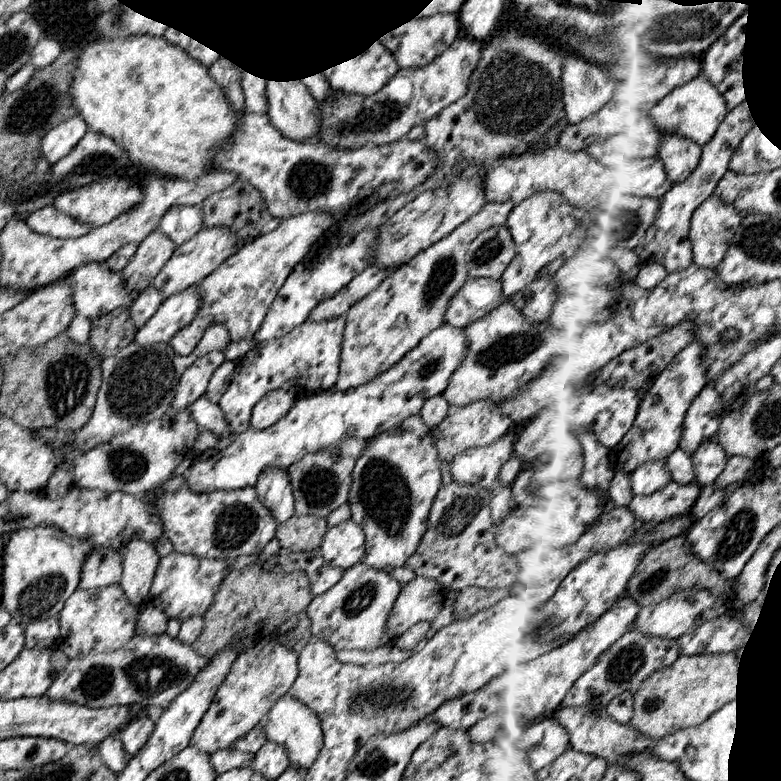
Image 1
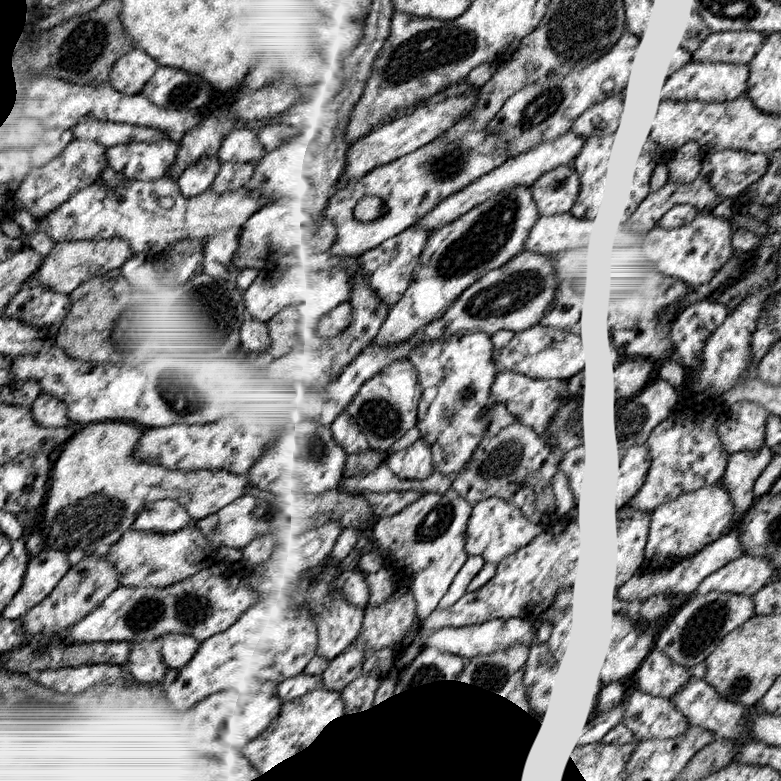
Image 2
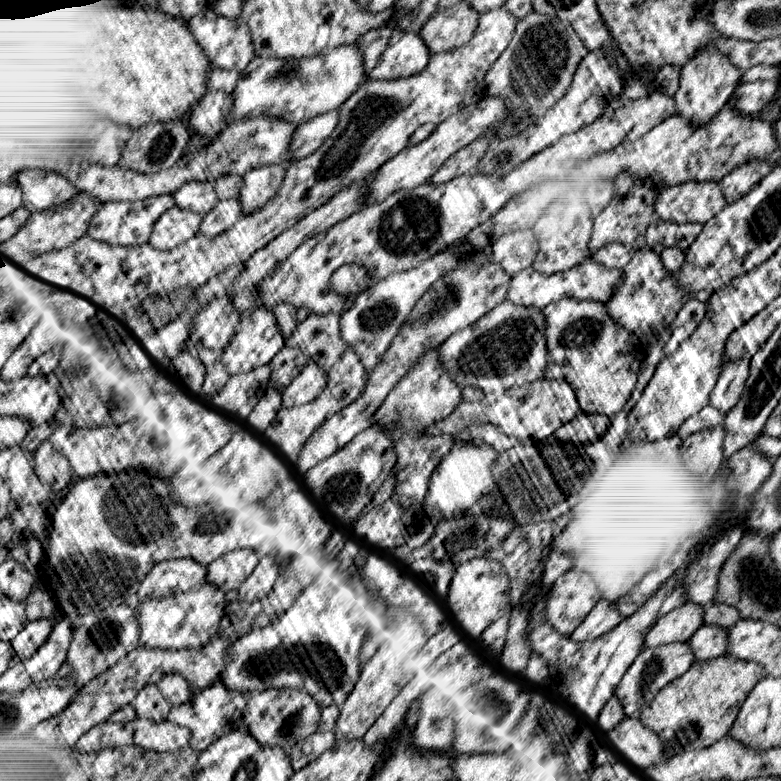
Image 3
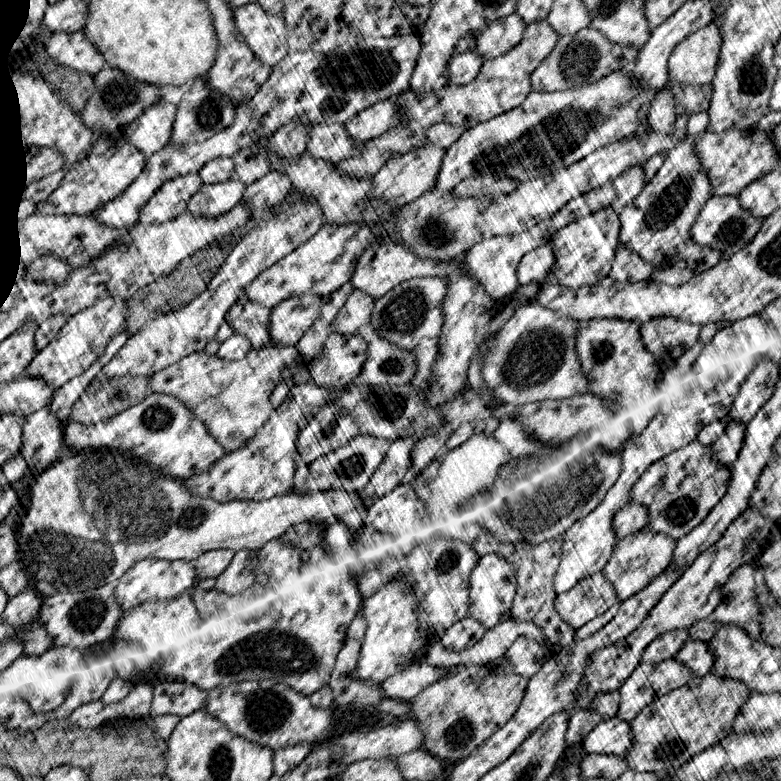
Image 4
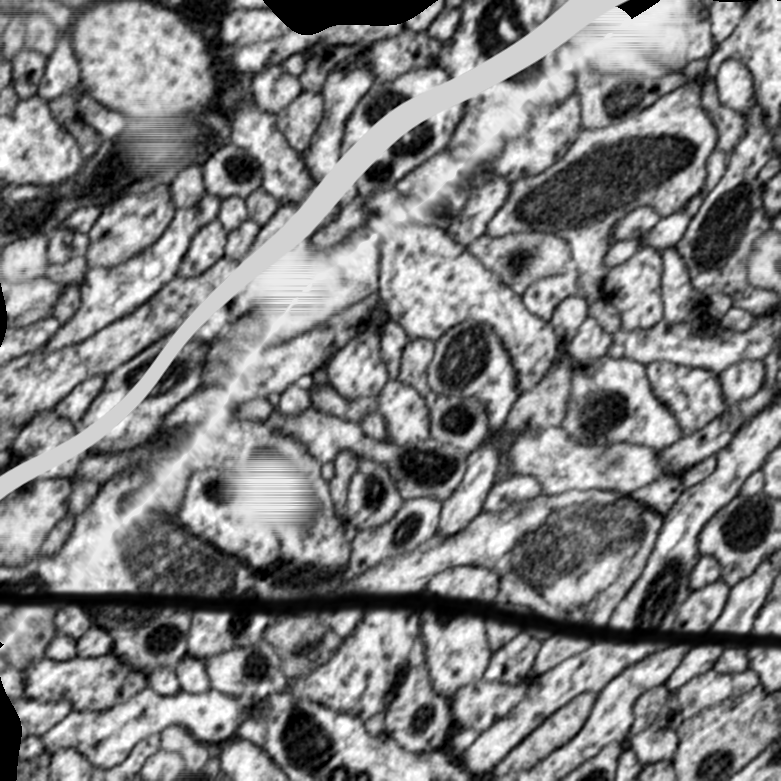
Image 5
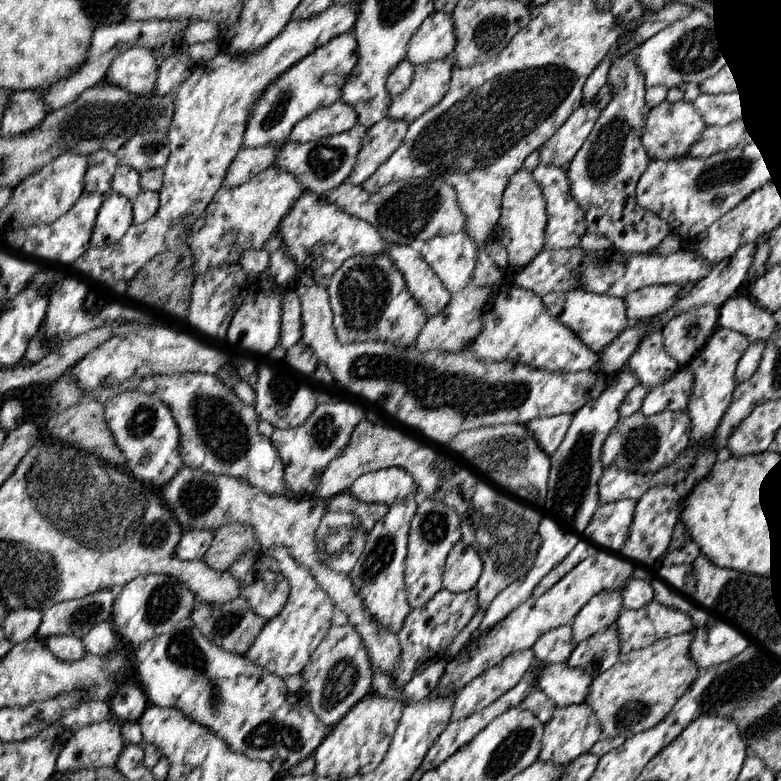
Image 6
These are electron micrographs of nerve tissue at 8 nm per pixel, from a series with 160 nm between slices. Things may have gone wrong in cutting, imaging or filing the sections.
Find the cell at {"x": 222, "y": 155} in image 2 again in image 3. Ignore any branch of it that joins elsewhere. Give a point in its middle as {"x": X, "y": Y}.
{"x": 199, "y": 197}

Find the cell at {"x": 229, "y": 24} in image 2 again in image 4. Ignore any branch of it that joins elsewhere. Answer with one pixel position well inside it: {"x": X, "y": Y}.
{"x": 155, "y": 31}

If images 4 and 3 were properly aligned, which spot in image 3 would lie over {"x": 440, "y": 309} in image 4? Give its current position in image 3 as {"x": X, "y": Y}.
{"x": 420, "y": 306}

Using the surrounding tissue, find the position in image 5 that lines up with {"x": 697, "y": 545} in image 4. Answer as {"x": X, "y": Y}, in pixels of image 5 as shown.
{"x": 751, "y": 602}

